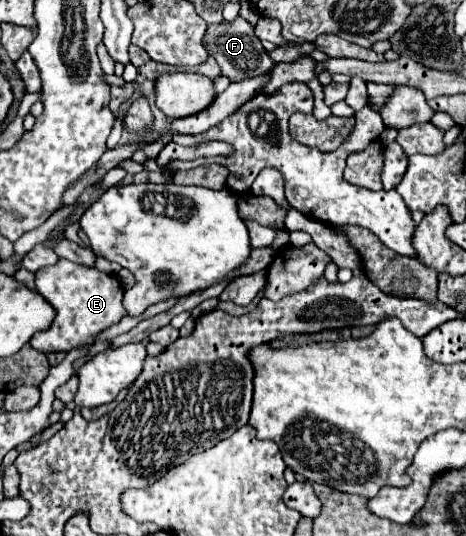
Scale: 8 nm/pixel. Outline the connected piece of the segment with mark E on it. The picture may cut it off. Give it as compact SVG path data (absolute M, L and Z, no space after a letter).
M59 259L51 267L43 267L35 273L37 291L51 303L55 309L55 319L49 329L37 331L29 341L37 351L71 351L77 345L87 343L105 327L117 323L123 315L127 315L121 305L123 285L117 275L101 273L95 267L71 263L69 259Z

